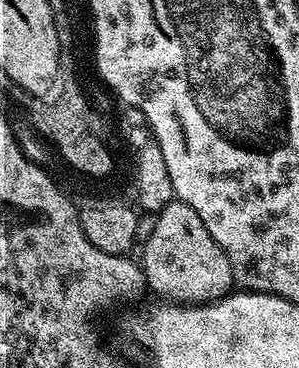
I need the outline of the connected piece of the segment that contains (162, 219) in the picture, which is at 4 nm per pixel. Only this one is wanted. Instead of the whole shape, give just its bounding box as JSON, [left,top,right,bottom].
[140,201,235,305]

